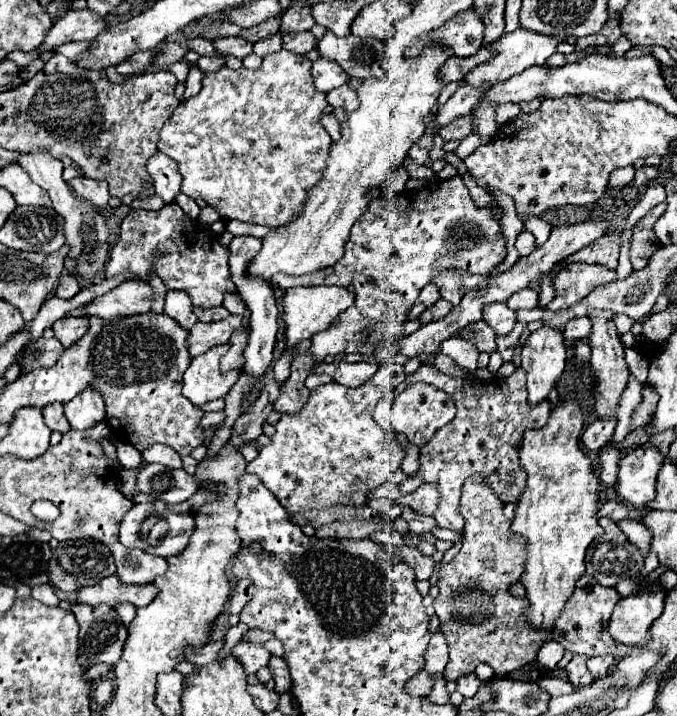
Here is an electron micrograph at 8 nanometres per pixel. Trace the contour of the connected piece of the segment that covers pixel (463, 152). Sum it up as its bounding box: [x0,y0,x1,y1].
[455,135,491,160]

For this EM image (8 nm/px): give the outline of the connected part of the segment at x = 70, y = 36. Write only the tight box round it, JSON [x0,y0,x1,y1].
[36,9,106,55]

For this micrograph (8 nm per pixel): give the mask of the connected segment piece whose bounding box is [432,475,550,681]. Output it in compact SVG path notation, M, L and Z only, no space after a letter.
M472 475L470 479L466 479L460 501L460 513L466 519L466 527L462 533L464 535L462 549L450 563L446 563L440 569L440 579L438 579L440 593L432 605L434 613L440 619L440 631L444 633L448 643L448 665L444 669L446 681L450 679L456 681L462 675L472 673L478 663L488 663L494 669L496 677L504 677L506 673L522 669L526 663L534 661L538 649L550 639L548 633L534 631L532 627L528 627L530 623L524 617L526 599L512 597L508 593L508 587L516 583L524 571L522 563L526 559L526 553L522 541L518 541L516 535L510 533L510 519L504 515L502 509L504 503L498 499L498 495L494 495L494 491L490 491L490 487L486 487L486 477Z

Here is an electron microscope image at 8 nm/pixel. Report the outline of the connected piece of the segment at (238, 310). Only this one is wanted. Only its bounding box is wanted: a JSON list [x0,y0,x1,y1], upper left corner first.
[222,295,250,325]

